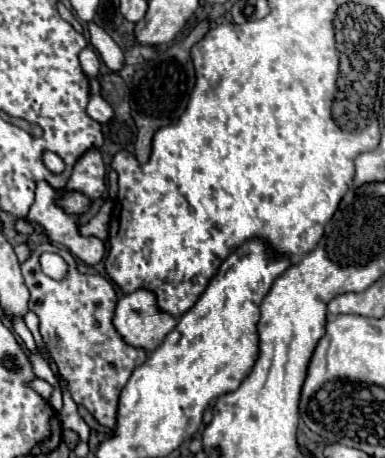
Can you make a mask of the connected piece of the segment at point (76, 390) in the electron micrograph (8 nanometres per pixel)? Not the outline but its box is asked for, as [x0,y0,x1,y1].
[22,244,146,428]

